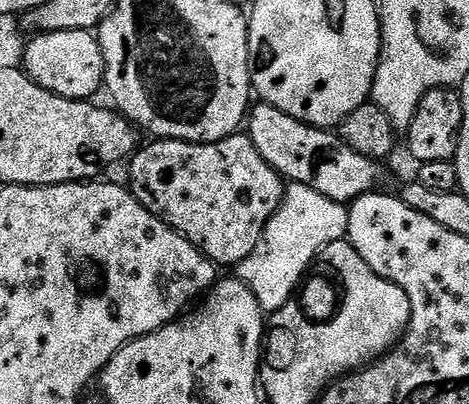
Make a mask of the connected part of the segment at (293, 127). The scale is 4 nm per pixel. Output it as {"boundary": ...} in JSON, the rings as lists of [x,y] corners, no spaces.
{"boundary":[[[259,102],[249,112],[248,127],[249,123],[248,134],[252,145],[256,145],[256,153],[260,153],[260,157],[264,157],[264,161],[268,161],[268,165],[272,165],[272,169],[276,169],[283,180],[308,185],[308,189],[316,189],[316,193],[324,193],[324,197],[345,204],[349,204],[362,195],[377,192],[381,188],[378,186],[382,183],[383,164],[377,159],[369,159],[356,153],[356,149],[352,149],[344,142],[341,134],[335,133],[333,130],[313,127],[296,117],[288,117],[280,109],[264,102]]]}

